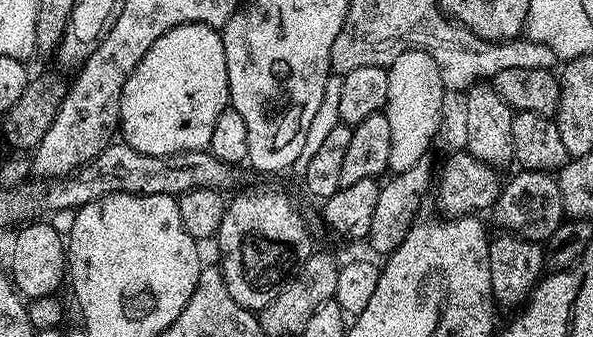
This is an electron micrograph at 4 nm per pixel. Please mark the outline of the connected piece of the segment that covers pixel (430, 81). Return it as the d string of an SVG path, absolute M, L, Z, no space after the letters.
M418 48L399 54L388 65L389 85L387 86L387 102L384 114L387 122L391 122L391 162L389 172L396 174L403 170L411 170L415 162L426 159L430 155L429 146L433 135L441 128L441 115L445 112L445 96L447 89L439 74L439 66L429 52Z

